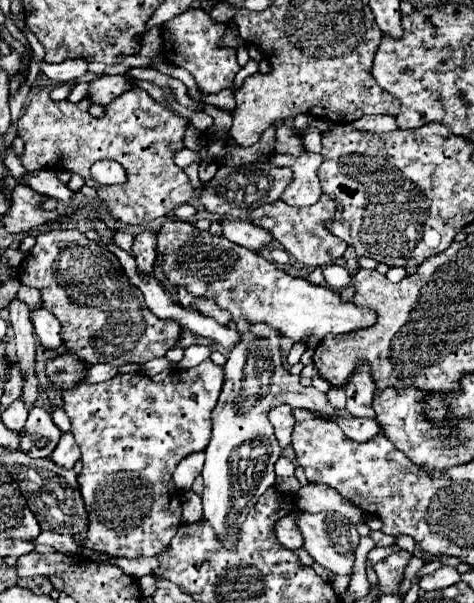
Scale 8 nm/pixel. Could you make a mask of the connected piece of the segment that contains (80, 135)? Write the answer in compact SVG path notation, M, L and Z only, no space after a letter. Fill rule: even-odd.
M44 88L36 92L26 110L24 116L18 120L18 136L24 140L24 156L20 162L28 172L36 170L54 170L54 172L76 172L80 174L88 186L94 186L98 192L100 202L110 210L110 216L124 224L142 224L150 222L154 218L166 216L172 210L176 210L182 204L188 204L196 190L190 184L190 178L186 172L174 164L174 156L184 148L184 132L188 128L188 120L166 108L164 104L156 102L146 90L134 88L132 92L126 92L124 96L112 100L112 104L106 106L106 112L102 118L92 118L88 114L88 98L82 98L80 102L72 104L68 100L54 102L50 100L50 90ZM96 160L116 160L126 170L128 180L118 186L102 186L90 178L90 166Z

